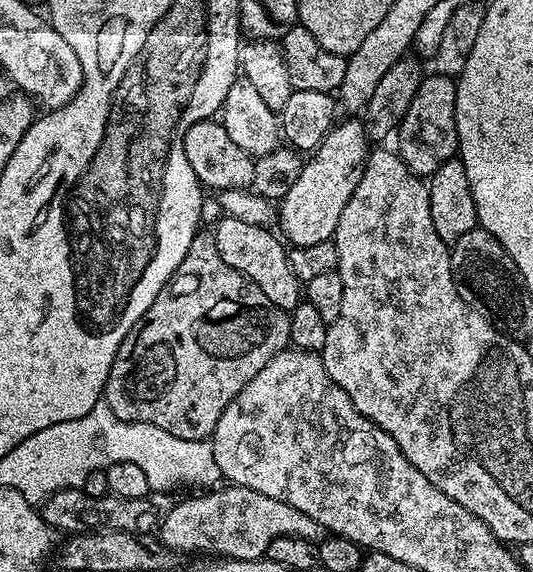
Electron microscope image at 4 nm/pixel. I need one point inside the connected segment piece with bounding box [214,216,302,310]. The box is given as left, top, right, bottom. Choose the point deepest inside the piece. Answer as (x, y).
(260, 256)

